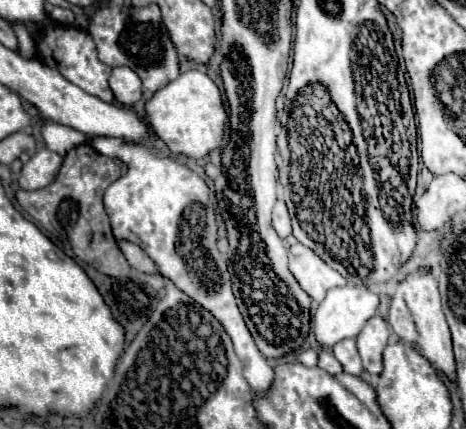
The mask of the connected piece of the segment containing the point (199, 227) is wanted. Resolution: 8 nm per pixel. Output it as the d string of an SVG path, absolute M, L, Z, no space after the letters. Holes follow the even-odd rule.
M97 136L91 140L91 146L127 166L127 172L113 182L103 196L113 236L141 246L157 264L161 276L173 280L179 290L191 296L223 324L225 332L233 340L239 360L245 364L243 376L253 390L265 392L273 380L273 368L257 350L257 344L253 342L231 292L231 274L227 272L225 260L215 244L217 224L215 212L209 204L207 184L185 164L179 164L169 156L157 156L149 146L139 142ZM207 260L215 260L215 264L207 264Z

